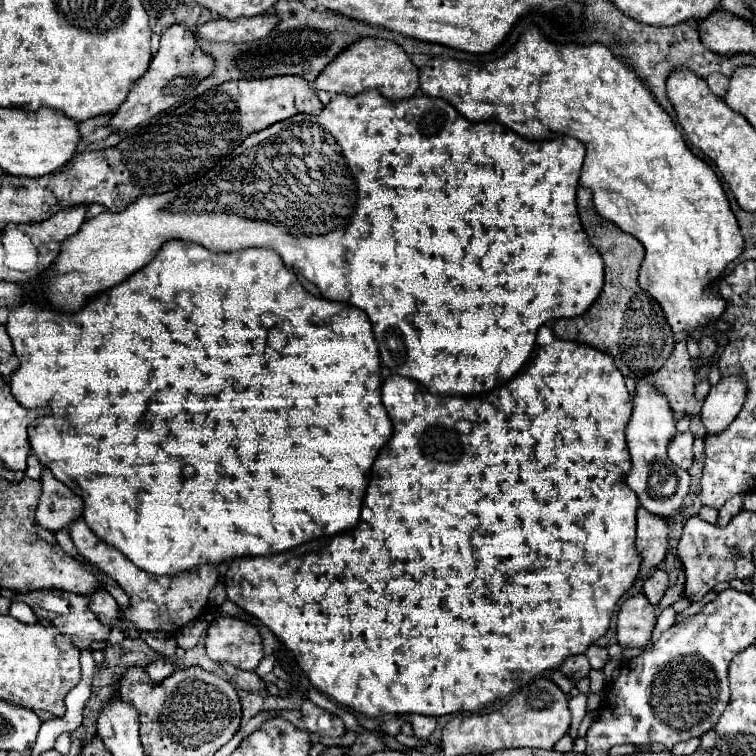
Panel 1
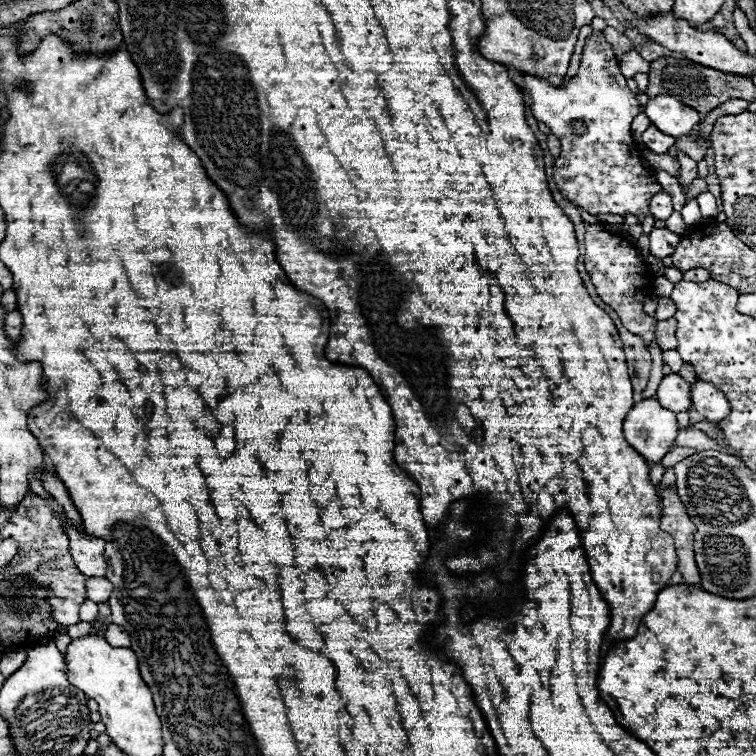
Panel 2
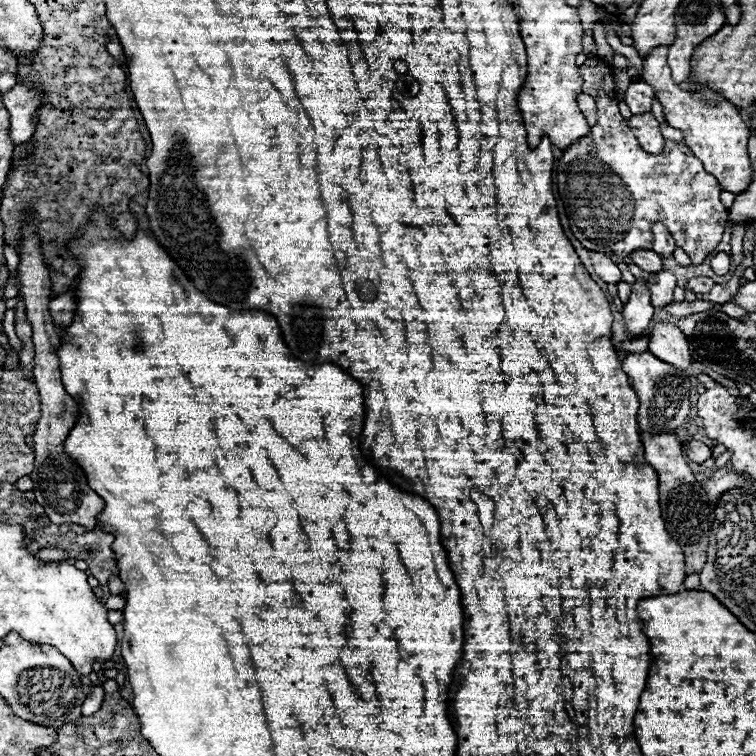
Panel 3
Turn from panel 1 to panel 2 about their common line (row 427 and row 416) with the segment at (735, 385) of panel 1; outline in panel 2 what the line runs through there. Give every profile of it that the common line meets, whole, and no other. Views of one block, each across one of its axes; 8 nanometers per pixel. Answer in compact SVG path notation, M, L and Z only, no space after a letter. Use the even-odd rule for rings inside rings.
M696 380L690 388L690 398L692 398L696 412L700 412L712 424L718 424L730 412L730 404L728 404L726 396L708 382Z

